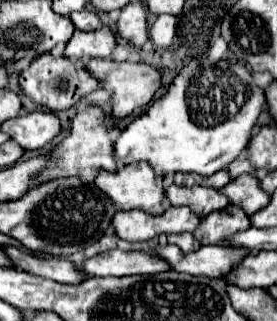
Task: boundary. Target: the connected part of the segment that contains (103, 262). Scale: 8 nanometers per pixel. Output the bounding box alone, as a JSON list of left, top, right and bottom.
[81,251,171,277]

